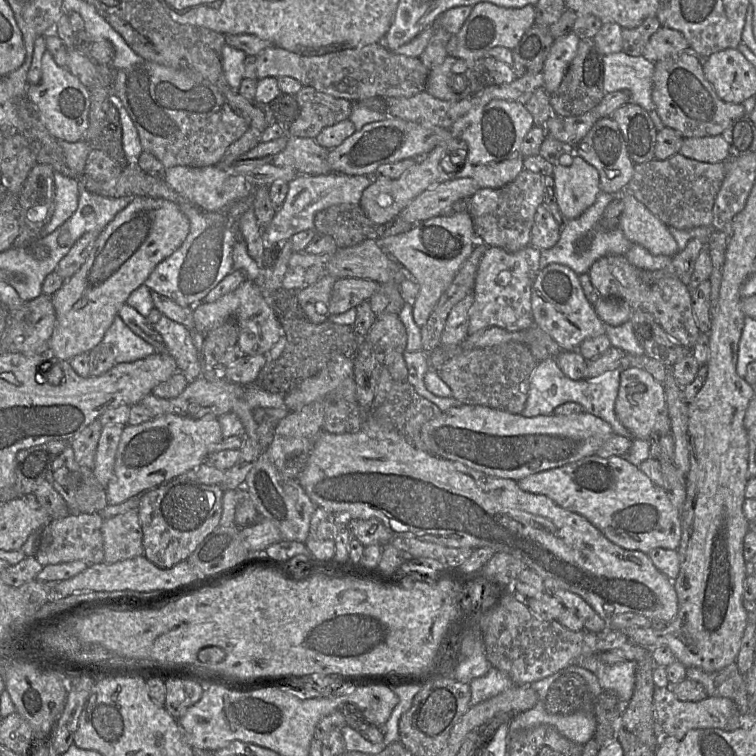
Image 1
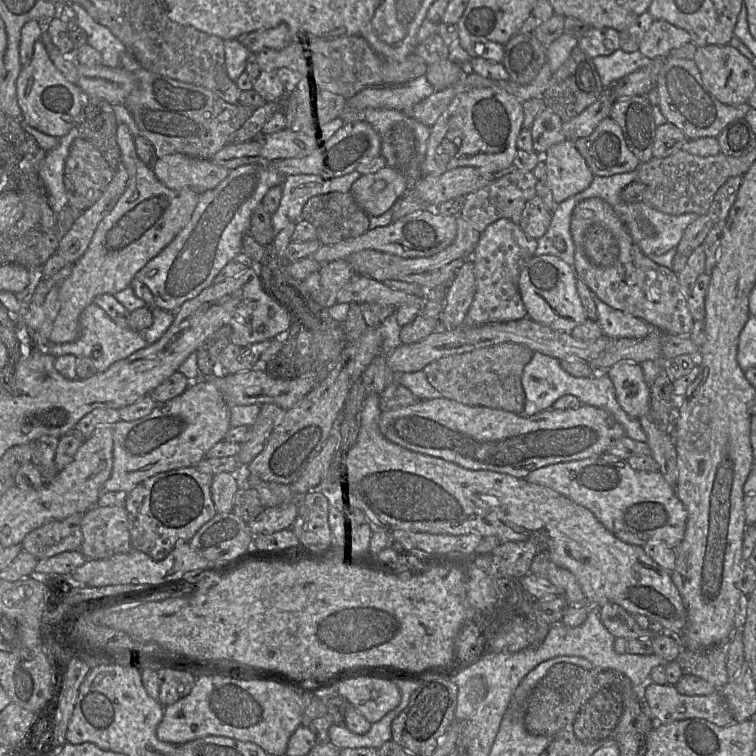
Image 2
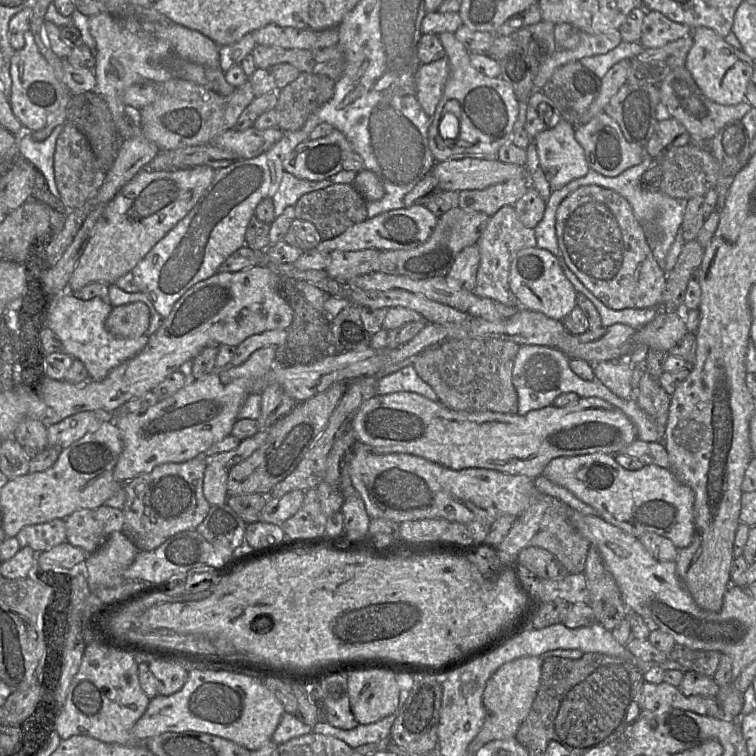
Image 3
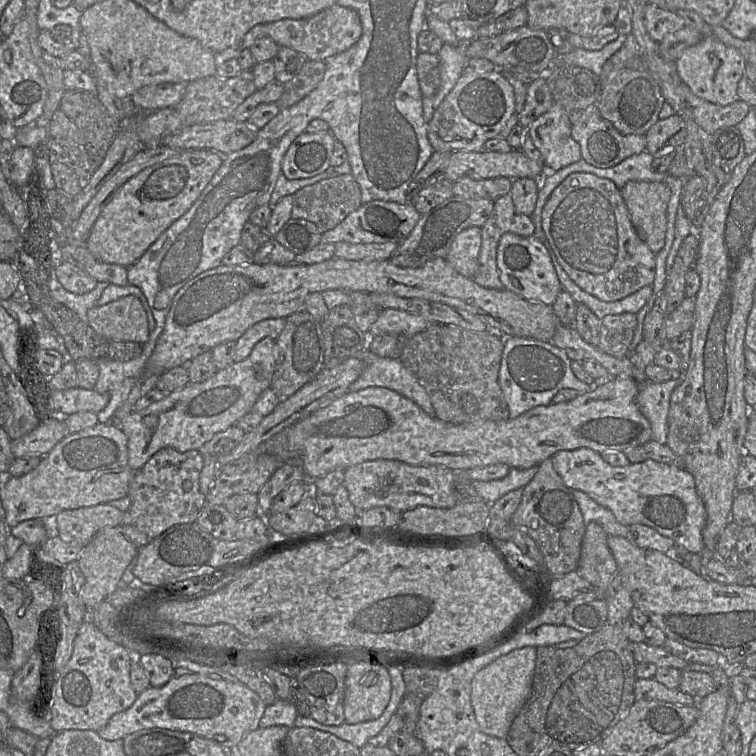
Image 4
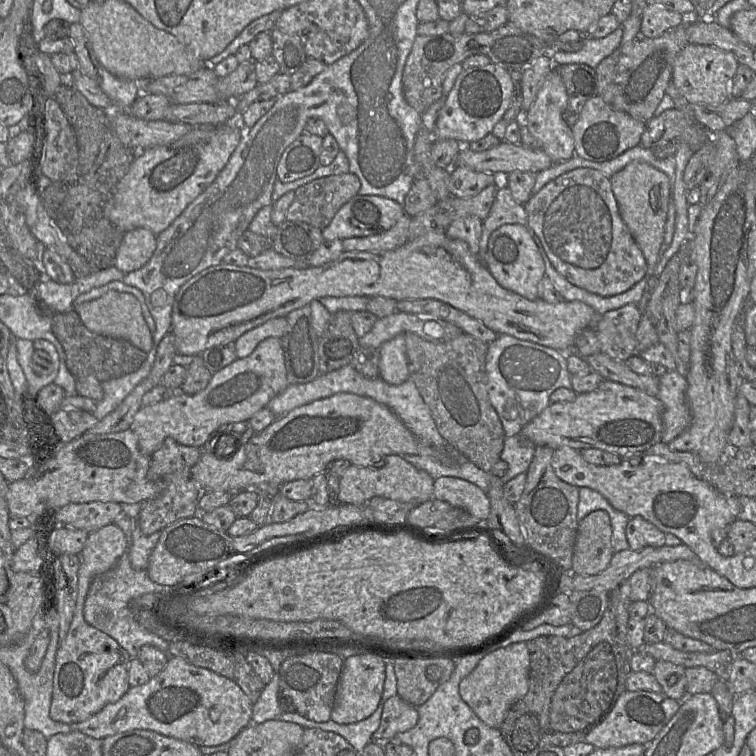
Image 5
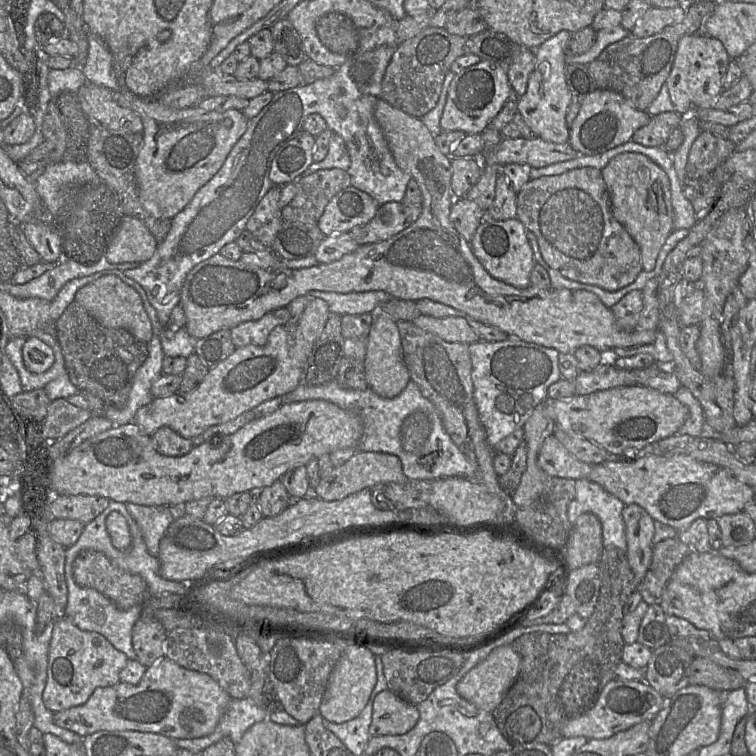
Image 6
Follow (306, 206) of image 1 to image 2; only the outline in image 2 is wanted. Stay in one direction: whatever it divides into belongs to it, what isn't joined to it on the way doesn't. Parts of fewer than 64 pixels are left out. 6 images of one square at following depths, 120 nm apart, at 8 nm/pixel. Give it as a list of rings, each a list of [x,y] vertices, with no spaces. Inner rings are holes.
[[[356,170],[340,177],[324,179],[317,175],[289,175],[284,177],[282,195],[277,210],[271,216],[274,237],[290,222],[302,219],[302,209],[313,196],[330,192],[351,193],[353,183],[361,176]]]

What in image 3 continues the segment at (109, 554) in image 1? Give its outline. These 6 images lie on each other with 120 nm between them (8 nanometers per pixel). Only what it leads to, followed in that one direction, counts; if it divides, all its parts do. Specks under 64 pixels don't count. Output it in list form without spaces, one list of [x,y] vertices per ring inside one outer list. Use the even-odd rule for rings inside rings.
[[[101,505],[96,509],[81,509],[65,518],[66,542],[82,548],[87,554],[95,552],[115,531],[122,531],[124,524],[123,511],[117,508]]]

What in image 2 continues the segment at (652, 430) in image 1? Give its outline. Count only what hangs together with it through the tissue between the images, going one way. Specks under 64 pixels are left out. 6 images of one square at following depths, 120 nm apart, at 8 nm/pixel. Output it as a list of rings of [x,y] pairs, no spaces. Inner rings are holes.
[[[617,362],[606,373],[613,383],[617,402],[630,417],[640,419],[650,413],[650,386],[639,363]]]

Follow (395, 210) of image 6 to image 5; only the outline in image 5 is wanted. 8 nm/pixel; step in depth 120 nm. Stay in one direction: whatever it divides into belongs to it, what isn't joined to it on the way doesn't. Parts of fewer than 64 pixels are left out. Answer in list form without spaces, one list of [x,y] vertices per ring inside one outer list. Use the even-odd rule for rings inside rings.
[[[401,216],[389,230],[379,234],[342,240],[344,252],[383,252],[394,250],[408,241],[411,217]]]

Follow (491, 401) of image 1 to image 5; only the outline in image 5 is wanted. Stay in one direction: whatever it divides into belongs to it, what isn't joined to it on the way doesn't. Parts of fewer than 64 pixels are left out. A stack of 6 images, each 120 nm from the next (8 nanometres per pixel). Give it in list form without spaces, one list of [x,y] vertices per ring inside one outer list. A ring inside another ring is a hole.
[[[407,332],[404,336],[409,379],[415,383],[428,405],[439,433],[456,455],[473,462],[483,471],[491,473],[493,465],[500,459],[505,434],[499,415],[488,397],[485,370],[488,343],[467,333],[440,343],[425,340],[412,332]]]

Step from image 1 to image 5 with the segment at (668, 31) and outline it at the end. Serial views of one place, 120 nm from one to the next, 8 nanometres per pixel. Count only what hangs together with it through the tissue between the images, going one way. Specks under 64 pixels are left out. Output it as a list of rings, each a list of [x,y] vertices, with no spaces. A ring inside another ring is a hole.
[[[649,3],[641,18],[640,35],[644,38],[660,37],[667,30],[683,23],[685,19],[685,16],[676,11]]]

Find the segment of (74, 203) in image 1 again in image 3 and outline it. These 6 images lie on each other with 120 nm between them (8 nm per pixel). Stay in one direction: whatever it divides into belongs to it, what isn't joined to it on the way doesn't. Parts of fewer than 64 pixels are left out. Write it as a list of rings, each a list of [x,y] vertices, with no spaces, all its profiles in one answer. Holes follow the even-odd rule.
[[[57,125],[43,141],[36,141],[28,132],[18,137],[18,154],[32,163],[45,177],[52,194],[60,199],[60,193],[54,175],[54,152],[57,137],[63,125]]]

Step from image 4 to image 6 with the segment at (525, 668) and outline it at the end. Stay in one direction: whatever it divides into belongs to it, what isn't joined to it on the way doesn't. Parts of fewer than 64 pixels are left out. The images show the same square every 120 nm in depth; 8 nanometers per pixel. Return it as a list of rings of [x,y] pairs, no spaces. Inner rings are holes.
[[[511,644],[492,650],[489,655],[469,670],[457,683],[457,693],[479,709],[493,713],[515,682],[520,671],[520,657]]]

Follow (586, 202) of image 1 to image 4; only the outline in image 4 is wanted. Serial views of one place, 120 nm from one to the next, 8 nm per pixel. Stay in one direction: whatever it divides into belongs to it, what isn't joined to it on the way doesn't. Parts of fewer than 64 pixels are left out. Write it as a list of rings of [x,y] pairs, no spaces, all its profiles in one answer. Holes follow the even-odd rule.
[[[556,103],[529,127],[529,135],[541,153],[547,172],[560,170],[582,158],[571,130],[564,109]]]

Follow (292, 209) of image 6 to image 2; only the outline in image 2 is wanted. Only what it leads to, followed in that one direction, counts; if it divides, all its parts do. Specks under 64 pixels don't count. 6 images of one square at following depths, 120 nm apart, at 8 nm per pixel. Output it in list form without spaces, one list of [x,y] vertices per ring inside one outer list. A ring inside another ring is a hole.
[[[330,192],[313,196],[302,209],[302,219],[316,229],[322,245],[357,237],[370,229],[370,216],[358,205],[351,193]]]

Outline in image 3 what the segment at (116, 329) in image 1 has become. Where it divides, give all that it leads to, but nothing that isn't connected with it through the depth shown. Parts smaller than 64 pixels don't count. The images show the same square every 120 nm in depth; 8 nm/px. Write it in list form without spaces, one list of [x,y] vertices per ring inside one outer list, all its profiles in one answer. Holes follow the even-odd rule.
[[[68,291],[54,297],[50,304],[46,319],[48,328],[60,340],[62,352],[84,363],[90,380],[103,380],[111,370],[142,351],[149,341],[149,336],[145,334],[132,339],[111,334],[105,326],[105,321],[112,309],[113,306],[100,297],[82,300]]]

